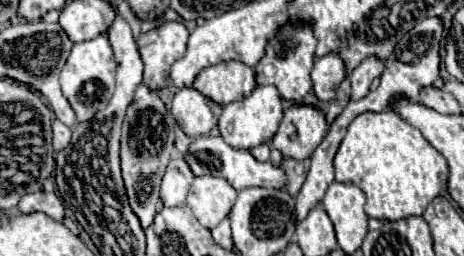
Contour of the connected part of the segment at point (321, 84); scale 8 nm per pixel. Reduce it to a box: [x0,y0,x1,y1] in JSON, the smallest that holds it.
[312,53,348,101]

